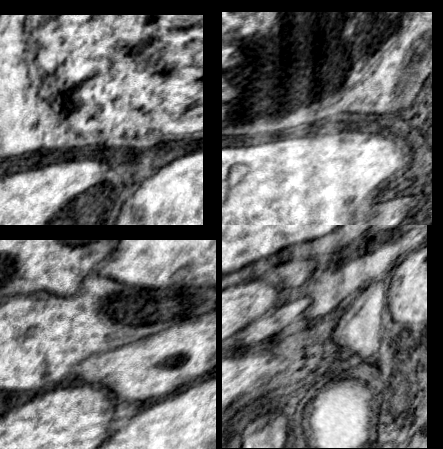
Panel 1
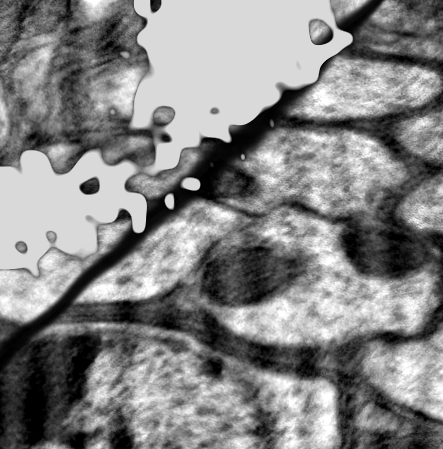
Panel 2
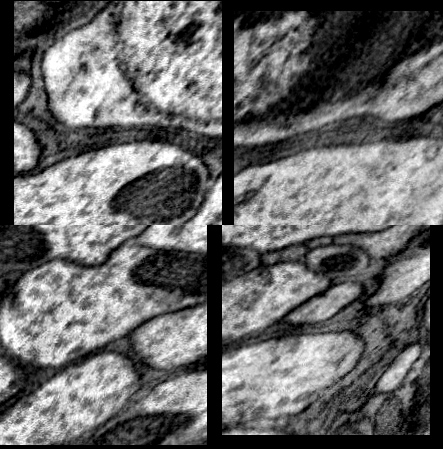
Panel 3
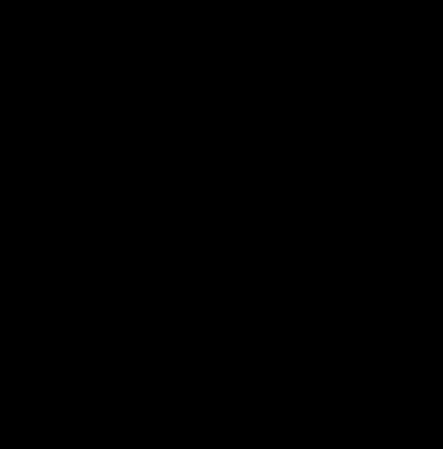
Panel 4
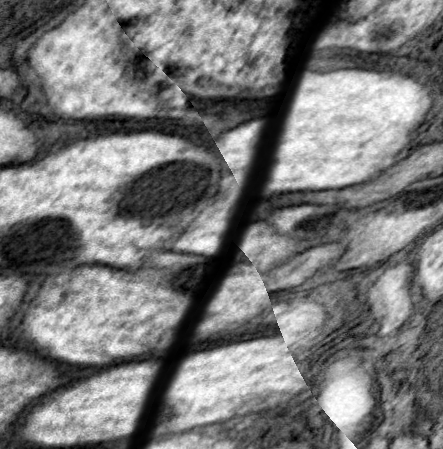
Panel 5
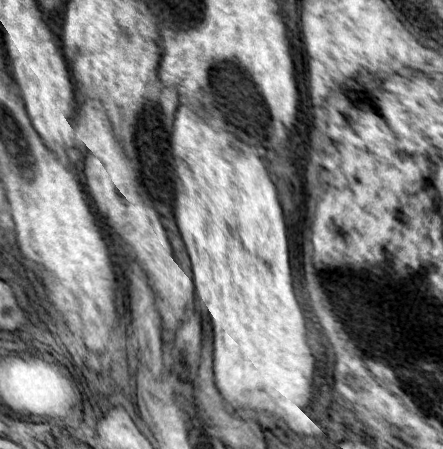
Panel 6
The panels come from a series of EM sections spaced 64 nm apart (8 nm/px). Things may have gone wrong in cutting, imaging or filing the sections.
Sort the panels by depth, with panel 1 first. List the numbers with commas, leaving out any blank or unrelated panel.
1, 6, 5, 2, 3

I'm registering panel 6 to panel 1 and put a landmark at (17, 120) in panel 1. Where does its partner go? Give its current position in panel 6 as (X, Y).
(335, 38)

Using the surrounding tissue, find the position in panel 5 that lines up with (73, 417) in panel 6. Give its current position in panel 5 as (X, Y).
(372, 346)

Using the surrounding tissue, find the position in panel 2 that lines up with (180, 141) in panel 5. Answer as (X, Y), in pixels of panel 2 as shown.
(234, 328)

